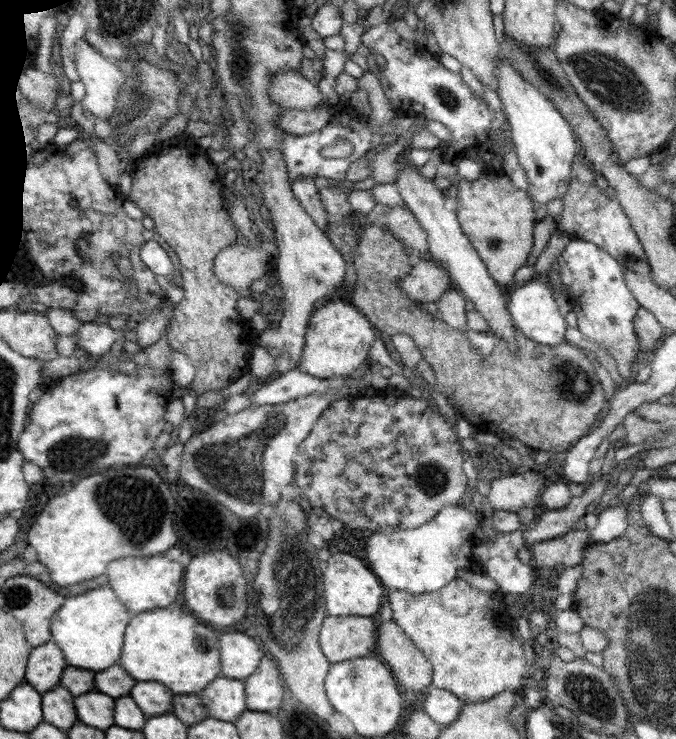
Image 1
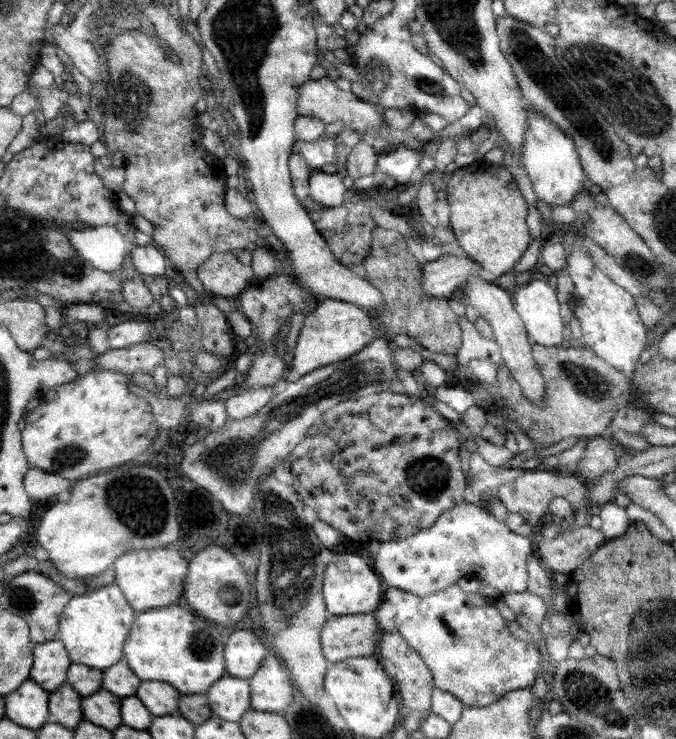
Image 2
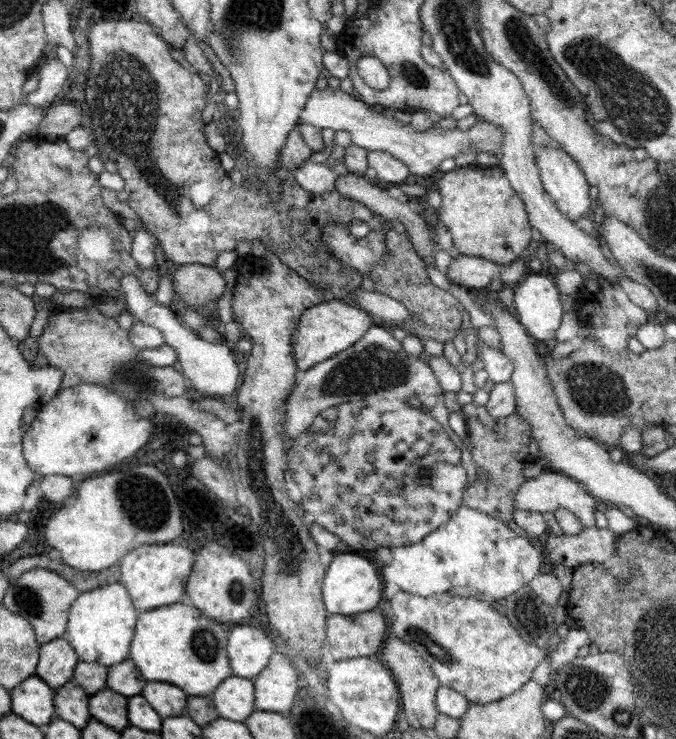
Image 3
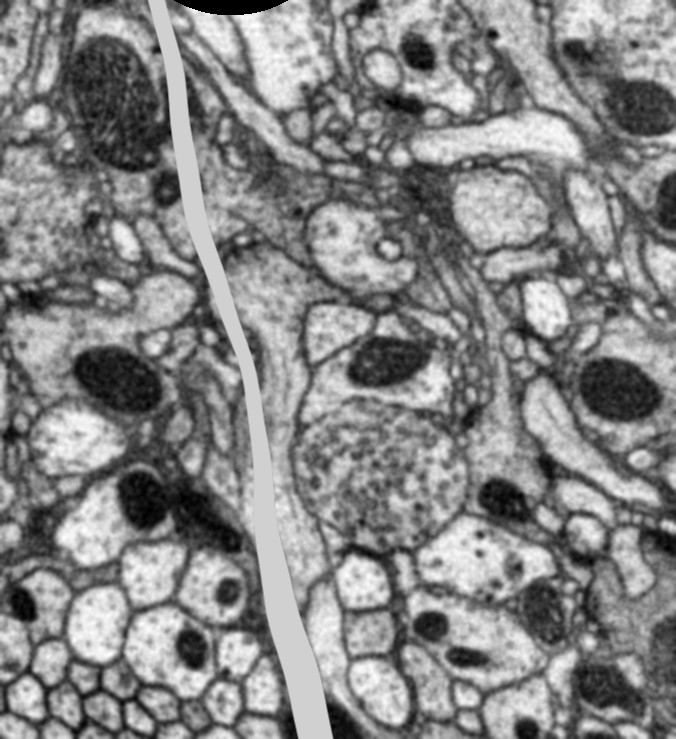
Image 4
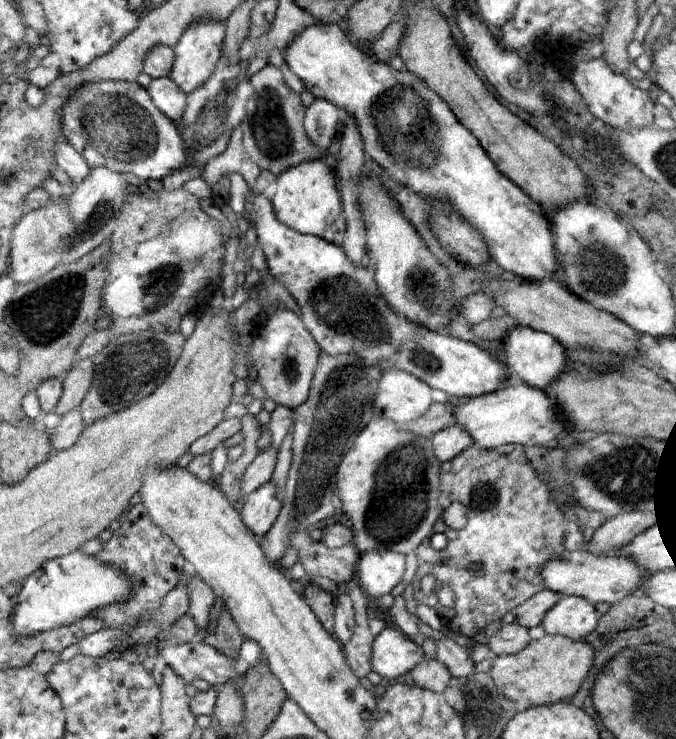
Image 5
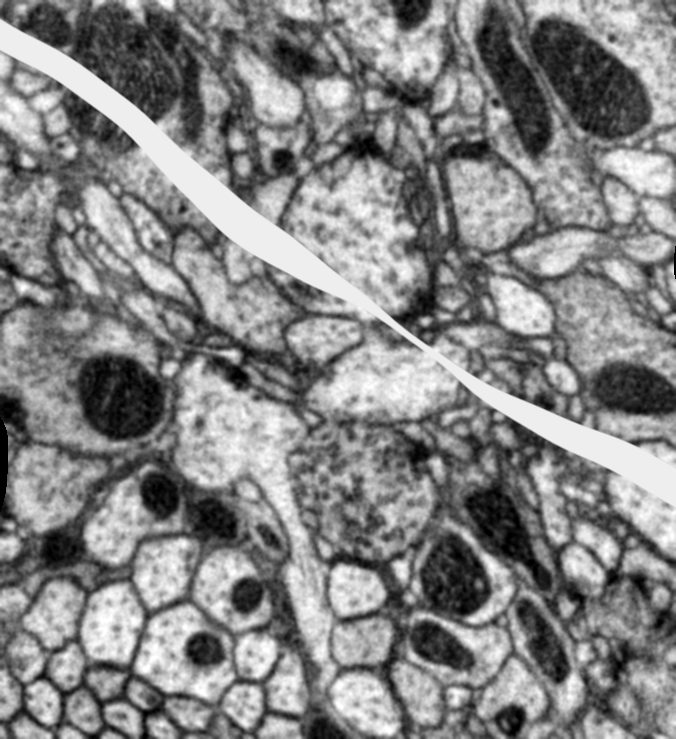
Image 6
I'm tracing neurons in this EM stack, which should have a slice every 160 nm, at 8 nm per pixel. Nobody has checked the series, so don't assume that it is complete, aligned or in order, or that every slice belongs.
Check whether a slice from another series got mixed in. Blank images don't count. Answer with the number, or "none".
5

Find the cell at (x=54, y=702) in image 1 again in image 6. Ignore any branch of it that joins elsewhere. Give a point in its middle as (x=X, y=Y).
(x=80, y=710)

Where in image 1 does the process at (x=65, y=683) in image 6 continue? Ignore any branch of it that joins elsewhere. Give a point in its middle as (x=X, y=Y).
(x=46, y=665)

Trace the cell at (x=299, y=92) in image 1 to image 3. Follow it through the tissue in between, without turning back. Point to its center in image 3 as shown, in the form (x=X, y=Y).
(x=421, y=153)

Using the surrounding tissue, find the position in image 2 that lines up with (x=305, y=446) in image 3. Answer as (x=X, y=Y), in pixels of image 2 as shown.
(x=305, y=446)

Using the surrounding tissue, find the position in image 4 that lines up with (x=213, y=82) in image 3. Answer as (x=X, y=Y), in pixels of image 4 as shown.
(x=222, y=80)

